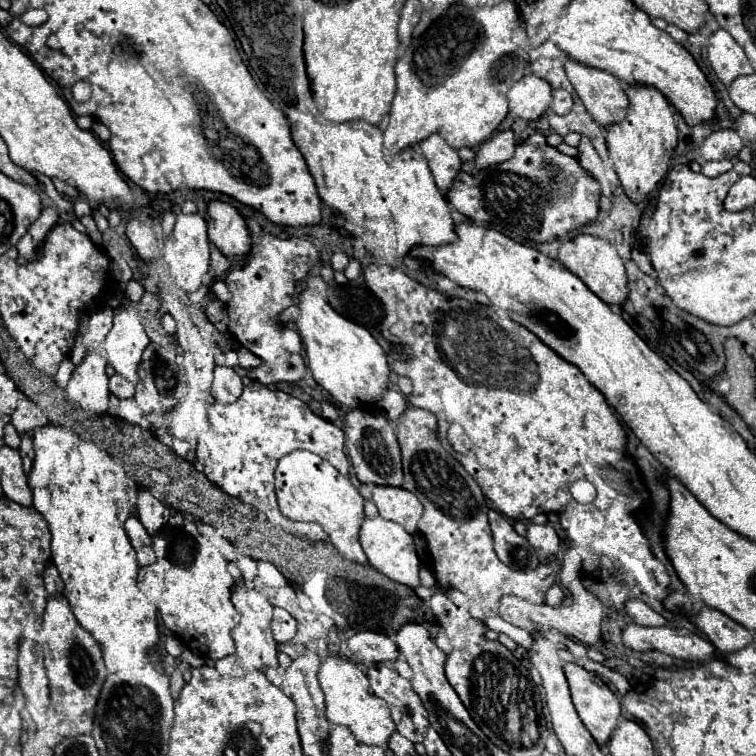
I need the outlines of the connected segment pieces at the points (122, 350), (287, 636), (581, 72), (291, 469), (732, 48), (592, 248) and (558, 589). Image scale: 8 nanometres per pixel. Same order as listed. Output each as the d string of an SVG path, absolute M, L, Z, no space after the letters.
M122 306L114 314L112 330L104 340L104 354L118 374L130 382L138 382L138 362L150 344L136 306Z
M274 608L272 630L274 630L274 640L276 642L290 642L294 638L294 632L296 632L296 622L286 610Z
M568 60L566 76L598 124L608 126L624 118L628 98L624 84L614 74L578 60Z
M294 450L282 456L276 466L276 496L284 516L300 522L320 524L328 534L328 540L342 556L356 562L366 562L358 542L358 528L364 520L364 498L344 474L330 466L330 462L308 450Z
M718 28L710 36L708 60L722 84L730 84L734 78L742 74L752 74L752 66L742 46L738 46L724 28Z
M578 234L574 238L568 238L562 242L558 256L556 256L568 270L572 270L598 298L602 298L608 304L620 304L628 296L626 286L626 272L622 258L618 256L616 248L602 238L590 236L590 234Z
M556 582L554 586L550 586L550 590L546 592L546 602L552 604L552 606L558 606L562 602L562 596L564 596L564 588L560 582Z

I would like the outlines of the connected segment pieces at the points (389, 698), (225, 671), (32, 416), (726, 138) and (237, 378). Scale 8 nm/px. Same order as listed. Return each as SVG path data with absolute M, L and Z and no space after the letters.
M382 662L370 666L366 676L370 680L370 692L390 706L396 730L410 742L422 742L428 728L428 712L410 682Z
M230 654L230 656L222 658L222 660L218 660L214 668L216 668L222 676L234 676L234 662L236 662L236 660L238 660L238 658L236 658L234 654Z
M24 398L18 408L14 410L14 414L10 414L12 418L12 426L16 428L16 432L28 432L32 434L32 430L40 428L40 426L46 426L48 420L44 416L44 410L30 398Z
M718 128L704 140L704 144L700 146L700 154L706 160L720 160L720 158L736 156L742 148L744 148L744 142L734 130Z
M216 366L214 368L214 382L212 382L212 394L220 402L234 402L244 388L242 376L230 368L230 366Z

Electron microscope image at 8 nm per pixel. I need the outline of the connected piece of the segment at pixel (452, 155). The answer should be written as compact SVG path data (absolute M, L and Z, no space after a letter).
M430 134L418 144L418 148L428 158L436 184L440 188L448 188L460 172L462 162L458 152L440 134Z

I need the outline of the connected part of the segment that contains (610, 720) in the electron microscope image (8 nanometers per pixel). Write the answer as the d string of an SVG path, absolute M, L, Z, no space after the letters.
M564 664L564 672L566 672L568 684L570 684L572 700L574 700L574 706L576 706L580 720L584 722L584 726L588 728L592 738L600 746L604 746L610 740L610 734L614 734L614 726L618 726L618 722L620 722L620 714L622 714L620 698L608 688L608 684L604 680L600 680L596 674L586 672L578 664Z

